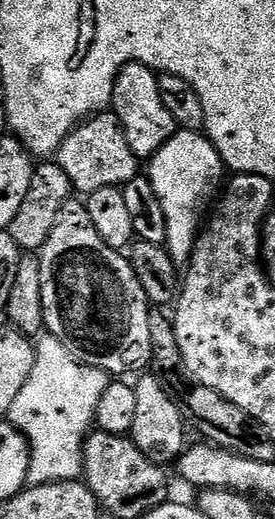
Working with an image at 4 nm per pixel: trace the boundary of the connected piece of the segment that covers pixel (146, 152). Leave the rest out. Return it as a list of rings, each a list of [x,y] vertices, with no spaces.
[[[143,63],[124,65],[124,69],[116,77],[112,110],[120,125],[124,125],[124,137],[128,137],[128,146],[140,161],[150,160],[180,130],[176,117],[168,113],[168,108],[160,98],[158,75]]]

